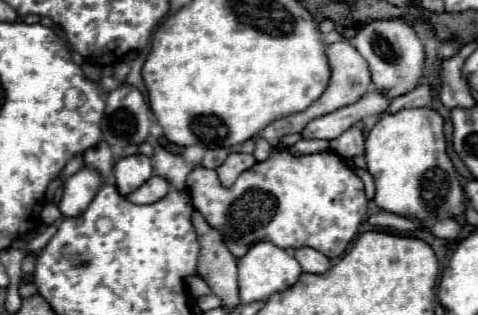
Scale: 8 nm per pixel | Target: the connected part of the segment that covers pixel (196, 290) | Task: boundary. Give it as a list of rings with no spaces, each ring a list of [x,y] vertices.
[[[191,274],[191,276],[185,278],[185,286],[187,286],[187,290],[191,292],[191,296],[205,296],[205,294],[211,294],[211,290],[205,286],[205,282],[201,282],[201,278],[197,278],[195,274]]]

